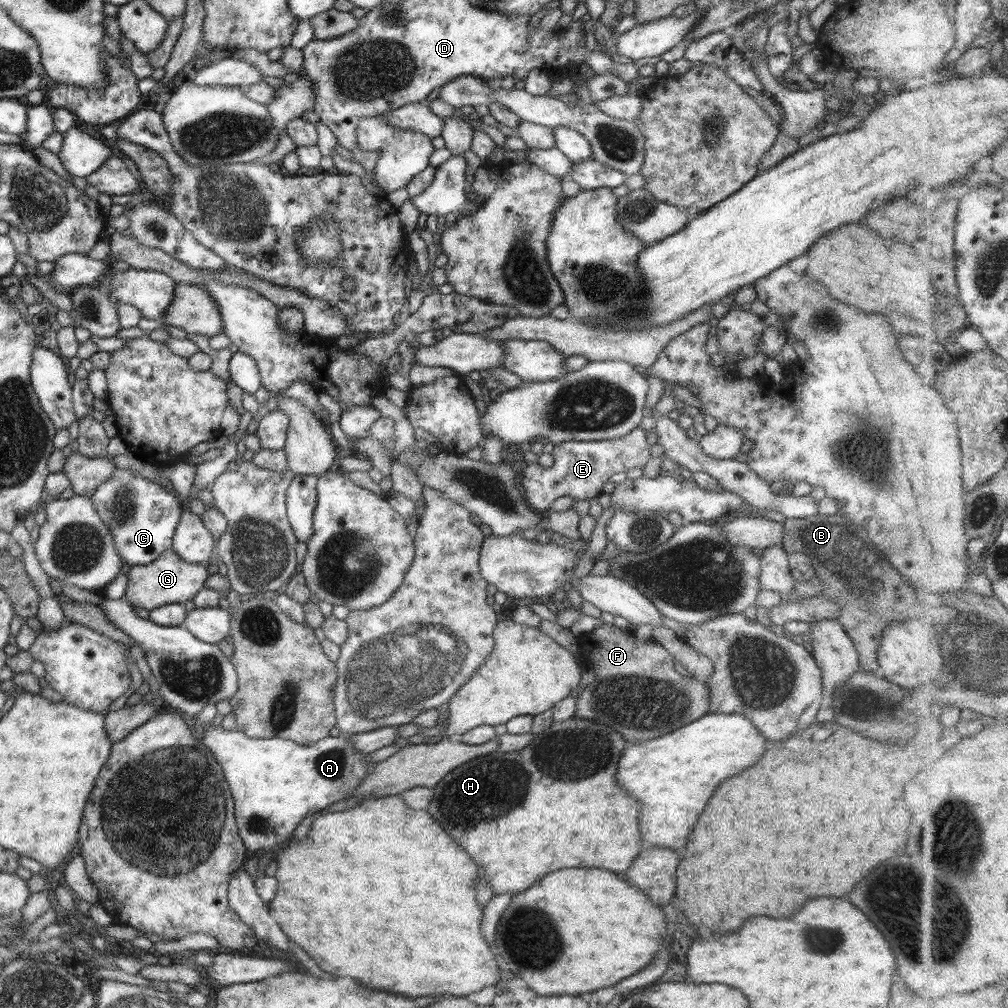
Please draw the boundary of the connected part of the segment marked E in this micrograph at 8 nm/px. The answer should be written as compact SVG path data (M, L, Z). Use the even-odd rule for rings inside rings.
M633 428L629 434L613 440L579 442L569 440L558 443L552 451L553 464L542 467L524 462L521 467L521 486L528 505L535 511L548 512L549 504L559 496L570 496L575 501L595 499L602 491L603 482L616 472L626 473L631 468L643 468L652 457L646 442L645 431Z

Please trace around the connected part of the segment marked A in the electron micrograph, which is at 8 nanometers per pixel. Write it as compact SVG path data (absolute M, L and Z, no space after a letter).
M205 725L199 738L200 743L209 749L219 763L223 777L227 782L234 801L234 819L246 850L271 849L279 851L291 839L293 829L300 820L313 812L335 802L351 797L351 792L359 786L367 769L374 767L375 762L368 762L362 752L357 752L348 742L347 735L338 737L327 735L310 745L300 745L292 740L272 738L255 740L235 729L224 730L220 725Z

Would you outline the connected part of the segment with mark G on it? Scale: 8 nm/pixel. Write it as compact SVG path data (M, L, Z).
M169 548L149 564L130 566L126 576L127 587L124 590L123 600L132 607L150 611L165 604L182 604L186 600L192 600L209 575L206 564L189 564Z

